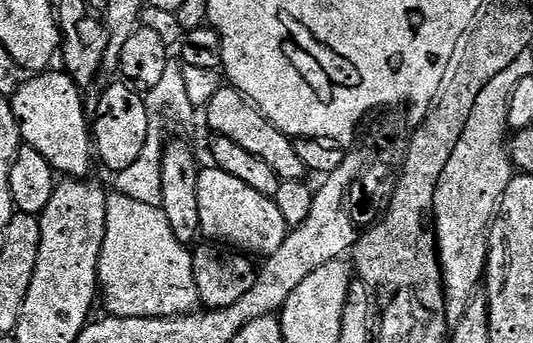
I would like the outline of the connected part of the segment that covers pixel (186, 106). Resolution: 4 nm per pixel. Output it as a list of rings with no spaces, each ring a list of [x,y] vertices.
[[[170,59],[166,65],[161,82],[145,94],[144,102],[148,111],[148,131],[146,144],[142,152],[130,167],[115,176],[115,190],[141,203],[160,207],[162,203],[162,159],[164,158],[164,128],[172,122],[176,125],[186,125],[194,119],[195,101],[190,100],[184,79],[183,64],[176,59]]]

